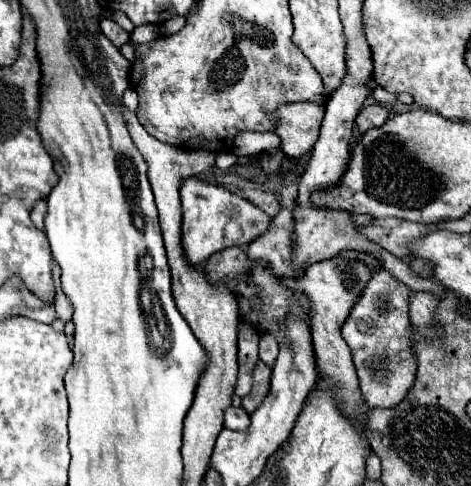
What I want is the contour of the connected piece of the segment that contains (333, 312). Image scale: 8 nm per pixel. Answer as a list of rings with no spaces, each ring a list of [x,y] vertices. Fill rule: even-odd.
[[[344,257],[324,259],[324,261],[318,261],[318,263],[312,263],[306,269],[306,275],[302,277],[304,285],[300,289],[312,301],[310,333],[312,333],[318,377],[322,381],[326,381],[328,385],[334,385],[332,391],[334,391],[334,397],[336,397],[338,405],[342,407],[344,415],[358,421],[358,423],[364,421],[364,413],[368,411],[368,407],[362,399],[360,387],[358,387],[358,377],[356,377],[356,369],[354,369],[354,363],[352,363],[350,347],[342,339],[340,329],[342,329],[352,305],[362,295],[362,291],[366,289],[366,283],[370,281],[372,273],[374,273],[374,269],[370,269],[368,265],[354,261],[354,259],[344,259]]]

